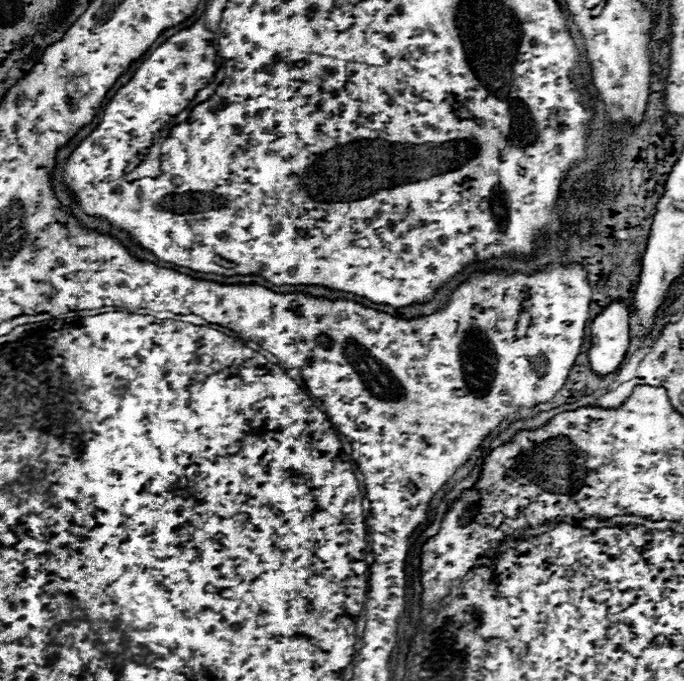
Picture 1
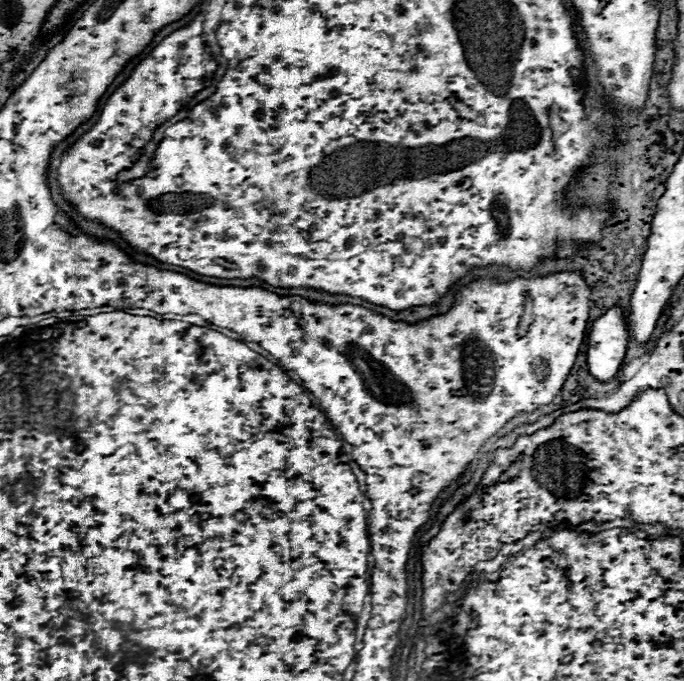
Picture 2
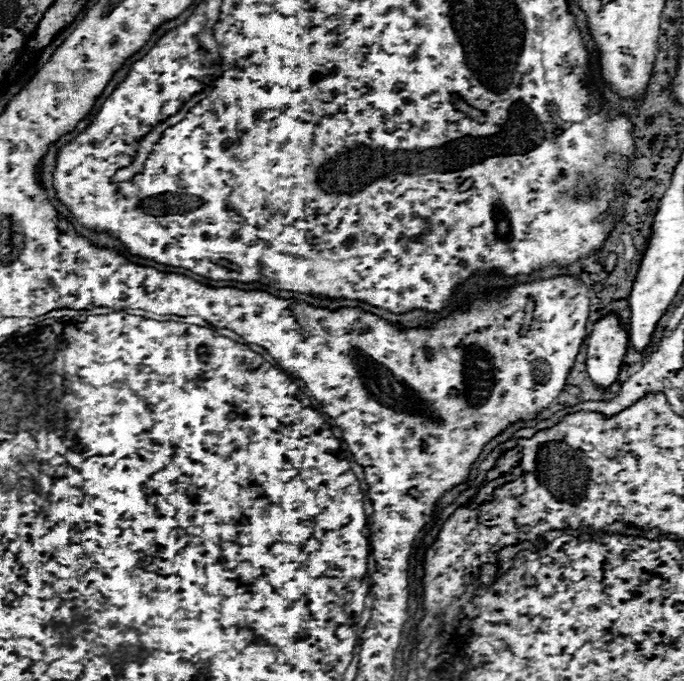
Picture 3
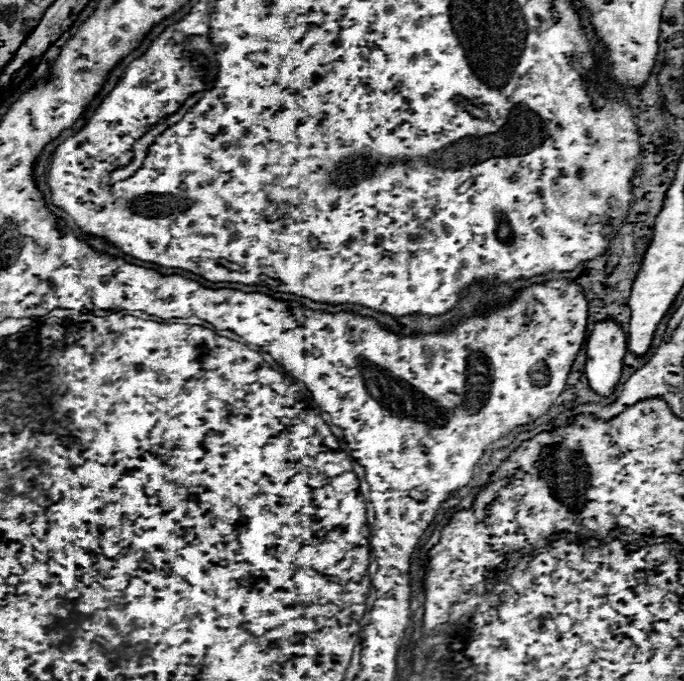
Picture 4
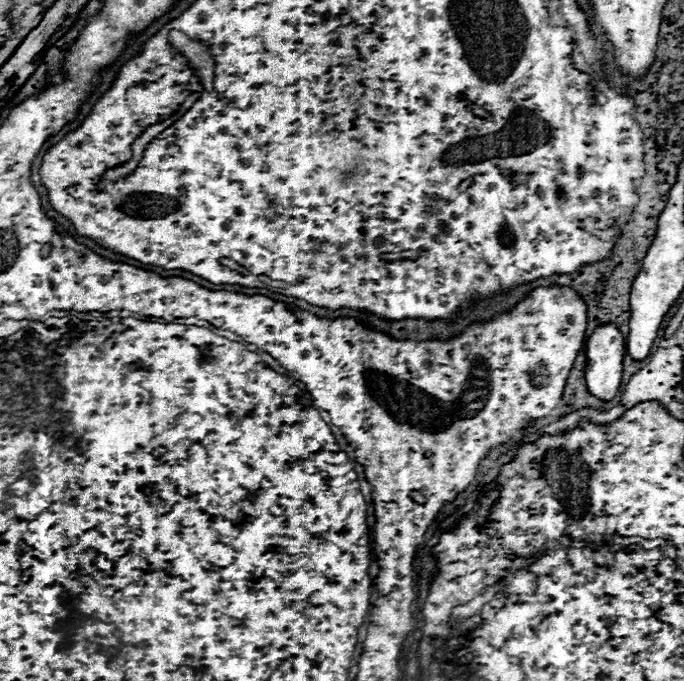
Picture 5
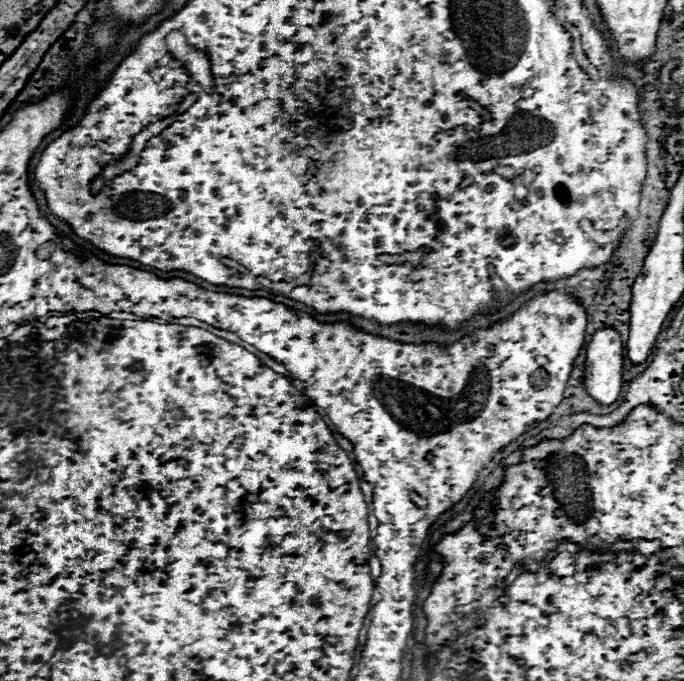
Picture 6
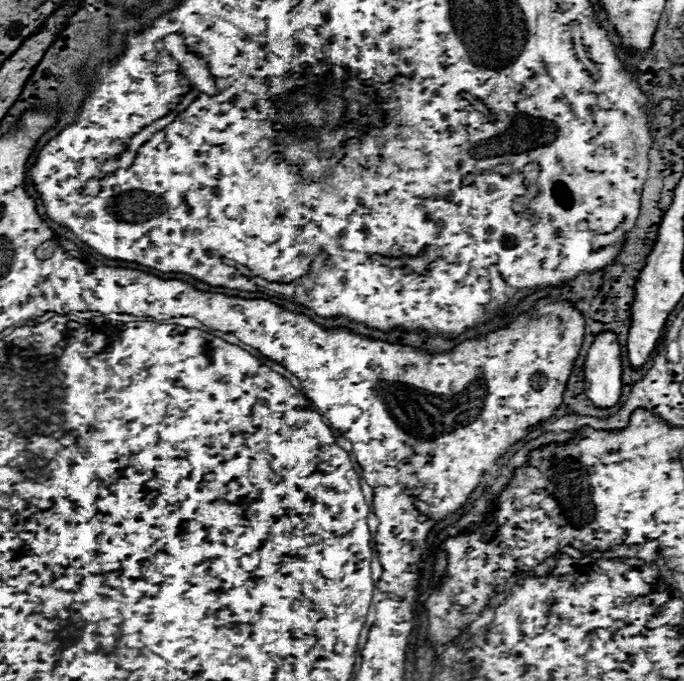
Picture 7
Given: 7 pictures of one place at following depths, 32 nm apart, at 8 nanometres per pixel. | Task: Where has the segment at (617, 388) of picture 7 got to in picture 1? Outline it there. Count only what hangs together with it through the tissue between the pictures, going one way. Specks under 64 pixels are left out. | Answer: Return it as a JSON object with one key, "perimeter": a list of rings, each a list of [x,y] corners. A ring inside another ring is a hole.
{"perimeter":[[[612,302],[592,320],[588,362],[594,374],[608,376],[620,368],[630,342],[628,318],[630,312],[626,304]]]}

